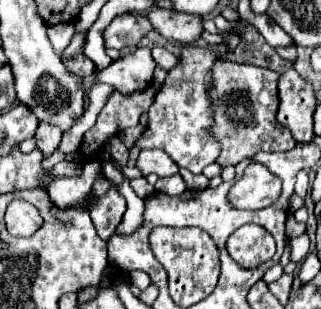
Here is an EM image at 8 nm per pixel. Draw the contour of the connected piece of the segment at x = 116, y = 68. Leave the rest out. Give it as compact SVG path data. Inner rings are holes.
M135 49L123 55L105 69L95 69L95 83L109 83L121 93L133 93L135 89L147 89L153 81L157 63L149 49Z

